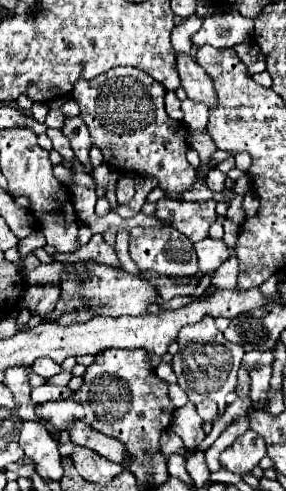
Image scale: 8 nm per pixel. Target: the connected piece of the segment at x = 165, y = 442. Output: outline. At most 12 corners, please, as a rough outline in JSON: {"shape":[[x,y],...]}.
{"shape":[[173,430],[161,436],[161,450],[165,458],[179,454],[185,458],[181,438]]}

